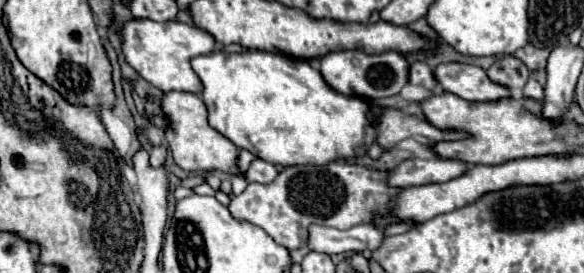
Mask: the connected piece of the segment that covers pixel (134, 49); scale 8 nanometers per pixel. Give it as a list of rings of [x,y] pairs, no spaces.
[[[131,18],[123,28],[121,48],[127,62],[135,68],[135,72],[161,92],[177,90],[177,92],[201,94],[203,84],[191,68],[191,58],[201,54],[211,54],[217,48],[217,42],[209,32],[203,32],[197,26],[189,26],[183,22],[153,22],[145,18],[139,20]]]

